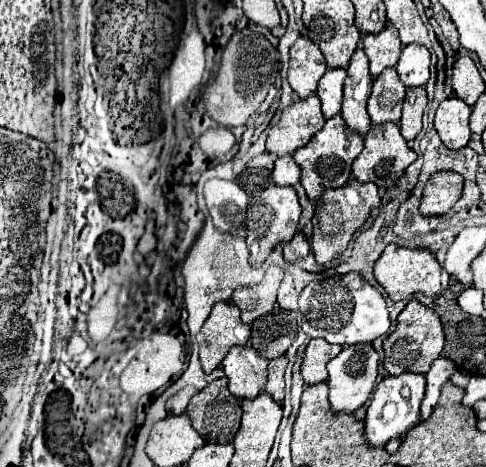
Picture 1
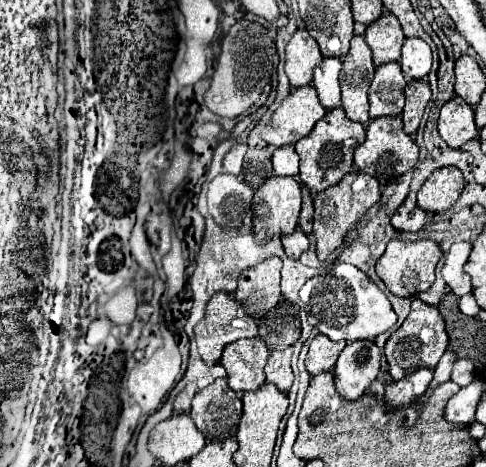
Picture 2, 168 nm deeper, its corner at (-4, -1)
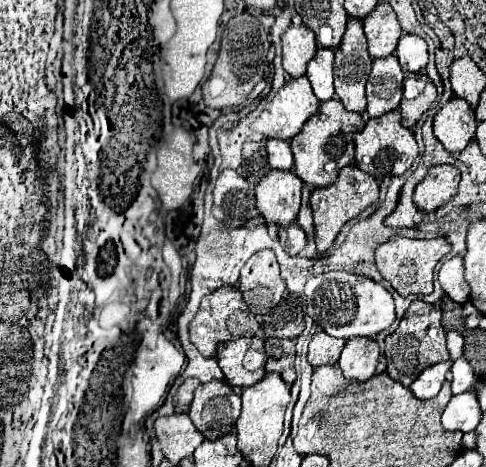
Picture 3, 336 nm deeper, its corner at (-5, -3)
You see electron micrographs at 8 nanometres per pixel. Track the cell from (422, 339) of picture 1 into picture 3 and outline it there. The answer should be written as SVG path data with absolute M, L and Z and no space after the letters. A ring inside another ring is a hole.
M413 300L397 330L385 338L385 356L387 374L403 386L411 386L423 368L449 360L449 352L445 348L445 330L441 326L441 310L423 300Z

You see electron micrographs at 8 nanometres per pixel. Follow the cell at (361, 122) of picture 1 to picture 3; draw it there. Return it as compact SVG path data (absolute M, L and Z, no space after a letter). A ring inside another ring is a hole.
M349 18L341 46L335 50L335 94L349 112L363 114L367 108L365 82L371 72L365 32L359 20Z

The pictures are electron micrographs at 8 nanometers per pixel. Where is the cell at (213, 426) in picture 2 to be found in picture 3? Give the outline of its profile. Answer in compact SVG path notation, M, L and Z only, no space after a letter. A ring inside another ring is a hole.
M211 380L195 390L189 418L207 440L219 440L235 432L241 410L241 394L225 380Z

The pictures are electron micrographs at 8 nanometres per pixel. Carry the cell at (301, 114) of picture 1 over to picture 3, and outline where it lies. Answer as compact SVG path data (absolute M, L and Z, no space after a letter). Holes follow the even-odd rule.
M307 76L287 80L251 128L265 138L291 140L303 130L307 118L317 114L319 104L321 102L315 98Z

